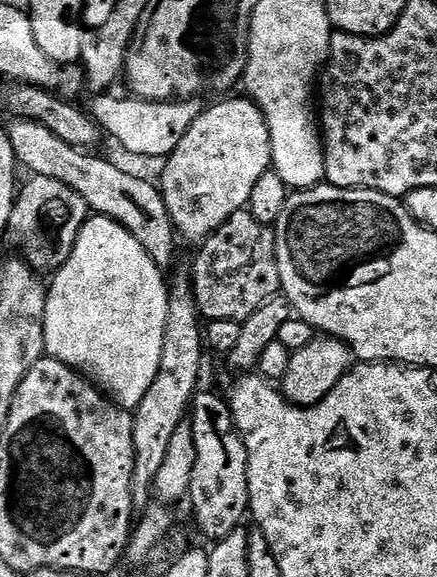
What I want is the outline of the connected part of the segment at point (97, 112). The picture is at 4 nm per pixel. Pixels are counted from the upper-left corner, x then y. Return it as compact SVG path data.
M98 95L91 105L88 105L88 112L98 126L104 131L107 138L118 141L122 149L127 149L134 157L159 157L165 159L176 151L180 139L192 127L194 120L200 116L204 108L203 102L198 99L175 99L172 101L144 101L141 97L125 95L126 97L106 97L110 95Z

